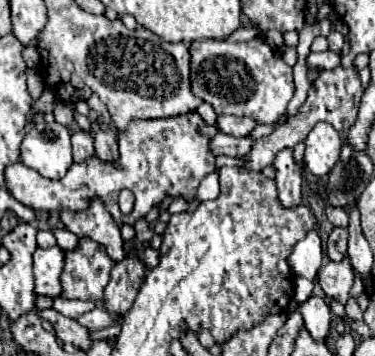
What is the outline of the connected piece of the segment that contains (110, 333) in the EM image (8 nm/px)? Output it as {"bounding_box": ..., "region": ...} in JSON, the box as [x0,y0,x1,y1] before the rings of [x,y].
{"bounding_box":[90,324,121,340],"region":[[[116,324],[116,325],[112,325],[110,327],[107,327],[106,329],[100,330],[100,331],[94,331],[94,332],[90,332],[91,333],[91,337],[94,340],[98,340],[98,339],[115,339],[119,333],[121,331],[121,325],[120,324]]]}

